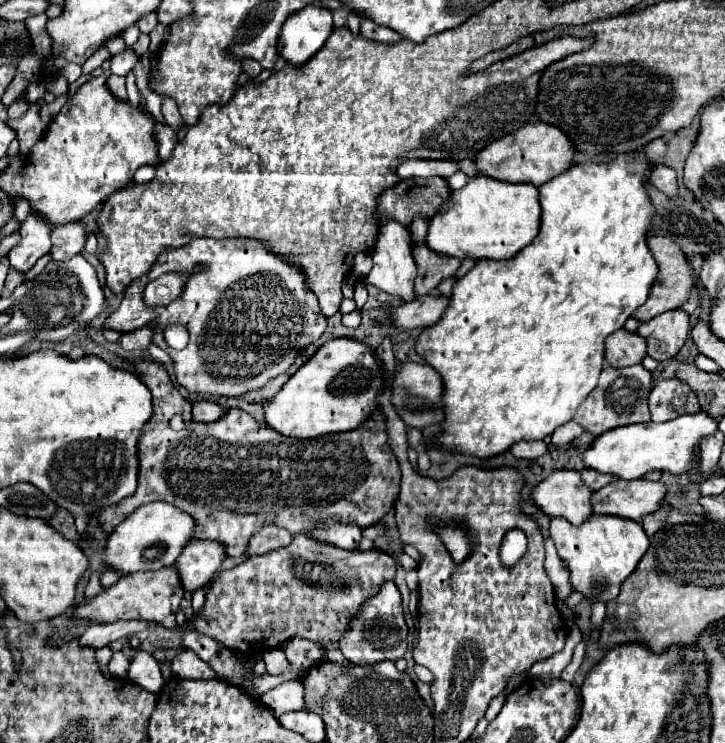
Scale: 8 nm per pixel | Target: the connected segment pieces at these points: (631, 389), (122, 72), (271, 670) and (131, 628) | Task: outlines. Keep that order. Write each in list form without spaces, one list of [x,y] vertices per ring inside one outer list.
[[[634,364],[628,368],[604,368],[600,374],[598,388],[590,394],[588,406],[580,408],[578,416],[584,426],[584,430],[592,432],[594,436],[600,436],[602,432],[632,424],[632,422],[650,422],[650,412],[648,412],[648,394],[652,386],[652,374],[642,366]]]
[[[128,48],[126,52],[112,56],[110,72],[112,72],[112,74],[118,74],[118,76],[126,76],[126,74],[132,70],[132,66],[136,64],[136,60],[138,60],[138,58],[136,58],[136,54]]]
[[[280,648],[264,652],[262,660],[266,664],[266,674],[282,674],[284,670],[288,670],[288,660]]]
[[[128,620],[128,622],[114,622],[114,624],[90,624],[84,634],[80,636],[78,644],[82,648],[104,648],[108,644],[112,644],[114,640],[118,638],[124,638],[124,636],[132,636],[132,632],[140,632],[140,630],[146,630],[148,628],[148,622],[144,620]]]

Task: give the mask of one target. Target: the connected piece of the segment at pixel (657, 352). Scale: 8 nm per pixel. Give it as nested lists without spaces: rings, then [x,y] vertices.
[[[670,310],[652,318],[650,322],[642,322],[636,332],[646,340],[648,356],[664,362],[674,358],[686,342],[690,318],[684,310]]]

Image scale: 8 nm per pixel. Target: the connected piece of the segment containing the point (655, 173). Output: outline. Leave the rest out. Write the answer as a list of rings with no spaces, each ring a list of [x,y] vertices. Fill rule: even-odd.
[[[656,164],[650,172],[650,184],[654,184],[660,192],[666,196],[678,196],[678,186],[676,186],[676,172],[664,164]]]

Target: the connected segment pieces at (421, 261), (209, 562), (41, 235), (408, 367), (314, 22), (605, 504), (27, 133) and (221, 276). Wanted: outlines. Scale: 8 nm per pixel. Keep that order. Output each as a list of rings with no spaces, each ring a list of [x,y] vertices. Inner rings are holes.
[[[420,242],[412,244],[412,256],[418,266],[418,276],[414,282],[414,294],[416,298],[430,294],[442,278],[454,276],[454,272],[460,266],[460,260],[442,260],[432,252],[426,252],[426,246],[420,246]]]
[[[190,540],[174,562],[184,590],[194,592],[206,586],[210,578],[220,570],[224,558],[226,554],[222,544],[210,540]]]
[[[30,214],[20,228],[20,242],[8,252],[10,266],[18,272],[28,272],[38,258],[50,252],[50,232],[52,226],[40,220],[40,216]]]
[[[402,362],[392,380],[392,400],[390,402],[406,426],[426,428],[426,426],[442,422],[442,408],[440,408],[442,380],[438,372],[434,372],[428,364]]]
[[[310,4],[286,20],[280,34],[278,52],[288,64],[302,66],[324,46],[330,32],[330,10],[318,8],[318,4]]]
[[[614,480],[614,482],[606,484],[604,488],[600,488],[592,494],[592,500],[590,500],[592,502],[592,514],[596,514],[596,516],[620,516],[620,518],[640,522],[646,514],[652,514],[660,508],[664,494],[666,494],[666,486],[660,482],[632,480],[630,484],[626,484],[624,480]]]
[[[34,102],[30,104],[30,108],[26,110],[26,114],[14,122],[14,130],[18,134],[18,142],[20,142],[20,154],[26,158],[30,154],[30,148],[44,136],[46,132],[46,124],[40,120],[38,116],[40,106]]]
[[[192,240],[186,248],[172,248],[170,252],[162,252],[162,256],[158,256],[158,260],[154,262],[152,270],[126,288],[122,304],[106,318],[104,328],[116,332],[134,332],[138,328],[152,326],[152,322],[154,344],[166,350],[172,358],[178,384],[184,386],[188,392],[206,392],[222,396],[240,396],[244,392],[258,390],[268,380],[284,374],[294,364],[298,352],[318,340],[326,328],[326,316],[318,312],[318,300],[314,292],[306,288],[302,272],[278,260],[278,256],[274,256],[272,252],[266,252],[266,248],[258,244],[258,240]],[[196,266],[202,266],[198,274],[194,274]],[[168,272],[190,272],[182,296],[168,306],[146,306],[146,284]],[[174,322],[184,324],[190,332],[190,342],[184,350],[172,350],[164,342],[162,332],[168,324]]]

